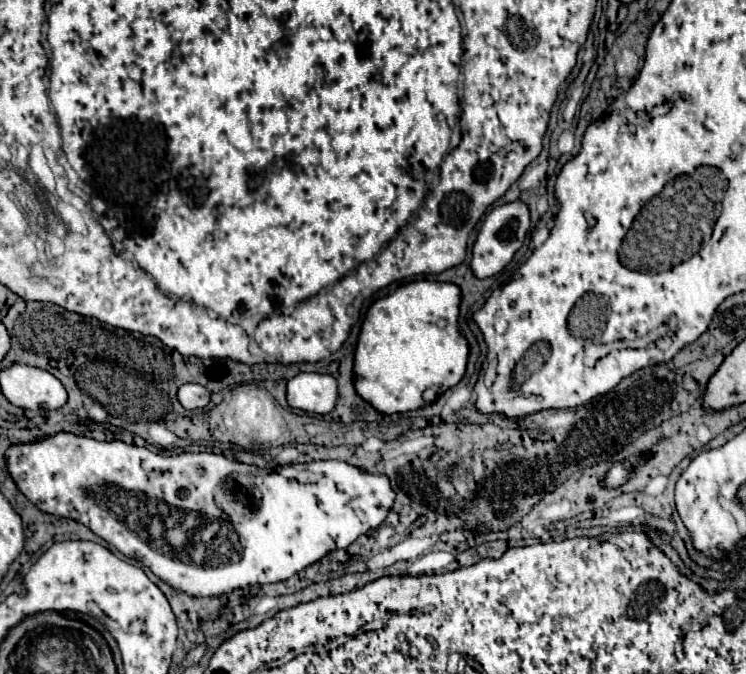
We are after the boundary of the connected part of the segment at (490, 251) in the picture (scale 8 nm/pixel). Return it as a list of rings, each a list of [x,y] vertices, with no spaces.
[[[507,203],[501,207],[495,207],[483,221],[475,245],[473,245],[473,257],[471,257],[471,271],[479,279],[487,279],[495,273],[499,273],[515,255],[515,251],[525,243],[529,231],[529,209],[521,203]]]

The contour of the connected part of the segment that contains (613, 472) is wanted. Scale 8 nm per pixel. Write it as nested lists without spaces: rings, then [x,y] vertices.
[[[631,463],[613,465],[613,467],[609,469],[609,473],[605,475],[605,485],[607,485],[607,487],[619,487],[621,483],[627,481],[629,471],[631,471]]]

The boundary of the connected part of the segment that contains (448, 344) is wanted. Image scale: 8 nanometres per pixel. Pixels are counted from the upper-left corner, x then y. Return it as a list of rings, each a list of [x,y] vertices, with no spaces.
[[[413,281],[401,285],[395,293],[377,299],[365,313],[361,333],[355,347],[355,391],[361,399],[373,405],[379,413],[405,413],[413,409],[421,409],[425,403],[421,393],[427,387],[437,385],[439,393],[451,389],[461,381],[467,367],[469,345],[459,335],[457,317],[459,317],[459,301],[461,291],[453,283],[439,281]]]

